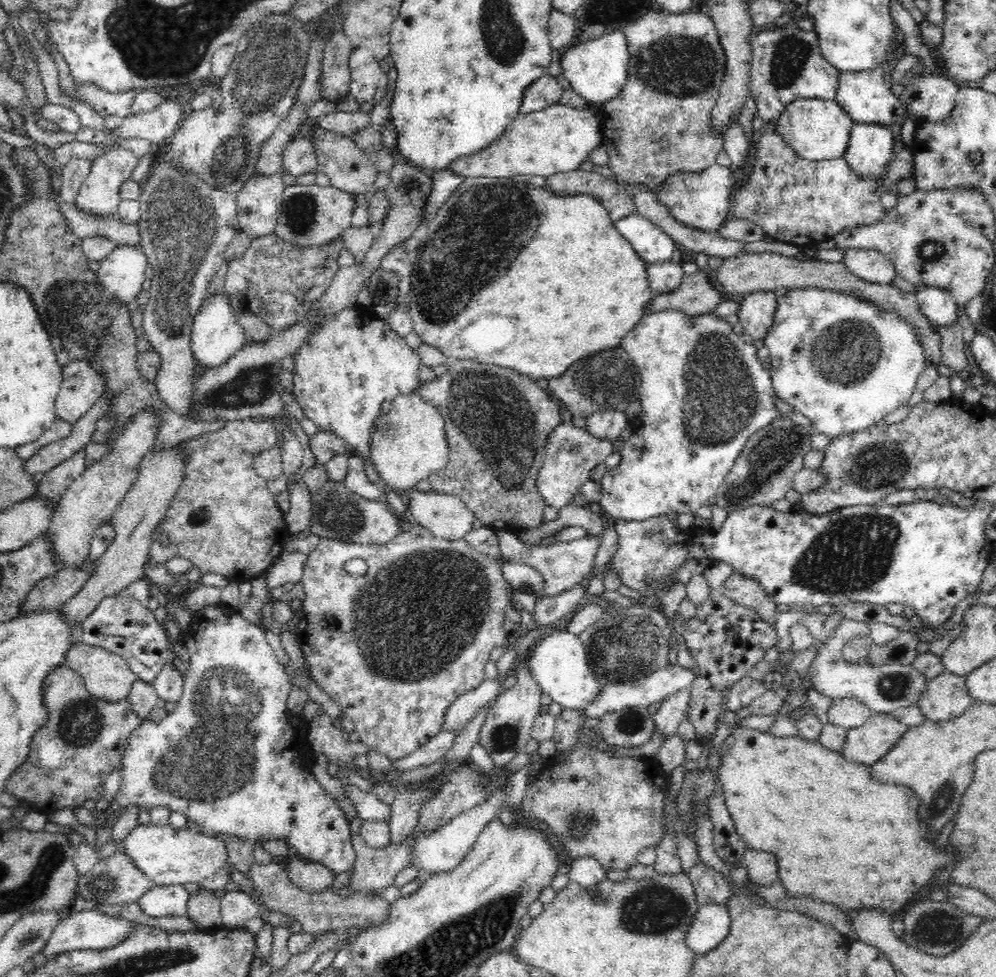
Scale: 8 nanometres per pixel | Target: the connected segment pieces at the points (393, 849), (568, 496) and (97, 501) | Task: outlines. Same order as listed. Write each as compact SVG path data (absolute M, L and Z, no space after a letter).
M416 828L415 832L410 834L409 838L402 845L390 845L384 849L372 849L365 844L365 841L358 834L352 833L352 845L354 845L354 851L356 851L352 878L348 882L348 887L350 887L352 894L362 893L371 895L374 893L374 895L378 895L387 886L392 887L396 874L403 868L412 865L412 848L414 848L414 842L418 840L418 836L422 836L422 834L430 836L432 832Z
M566 420L548 436L546 456L536 477L540 496L548 506L557 509L568 506L574 500L576 492L581 491L582 485L590 483L590 471L604 463L612 453L612 442L592 437L585 429L576 428Z
M144 410L136 415L129 419L108 456L87 468L59 498L47 530L47 538L51 540L51 551L55 554L56 563L60 563L60 570L78 567L90 557L94 532L106 523L113 523L118 505L138 478L144 455L153 448L162 424L160 415L157 410Z

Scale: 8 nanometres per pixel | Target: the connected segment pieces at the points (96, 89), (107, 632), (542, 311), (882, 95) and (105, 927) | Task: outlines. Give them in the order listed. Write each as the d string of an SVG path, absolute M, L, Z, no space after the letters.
M91 82L75 85L75 96L80 101L90 104L102 118L106 118L106 116L126 118L132 115L132 103L140 93L140 90L135 89L129 92L113 94L100 89L100 86L96 86Z
M144 578L132 582L122 592L101 600L80 625L84 644L99 646L121 656L138 679L152 683L164 666L174 660L175 655L165 627L156 621L148 607L149 597L148 582Z
M494 177L465 178L452 196L440 206L436 216L428 222L427 232L418 242L411 269L411 302L409 314L413 321L413 332L423 343L438 348L448 360L476 360L484 364L496 364L512 368L532 380L566 373L568 366L584 356L592 356L598 350L620 346L629 331L647 315L654 292L648 282L647 264L632 248L632 245L618 232L608 211L596 198L582 195L556 195L546 187L530 186L516 180Z
M888 69L840 73L835 99L855 123L878 123L888 126L894 121L903 123L909 116L905 105L892 94L887 74Z
M69 908L65 917L58 921L58 924L54 927L43 953L48 959L51 959L60 953L75 950L104 950L104 948L112 948L112 946L124 942L124 938L128 938L128 934L132 934L136 930L136 926L141 926L141 924L125 920L124 918L107 916L95 908L82 910L82 912Z

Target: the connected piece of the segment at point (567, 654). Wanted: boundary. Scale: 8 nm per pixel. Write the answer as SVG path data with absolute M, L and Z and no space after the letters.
M556 629L547 633L523 658L527 661L530 674L542 692L551 696L552 700L564 709L584 711L604 686L597 680L595 672L588 664L588 653L579 635L570 634L567 630Z

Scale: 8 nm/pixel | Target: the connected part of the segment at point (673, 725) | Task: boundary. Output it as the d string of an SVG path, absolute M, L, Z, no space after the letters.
M690 688L679 690L670 699L666 699L656 711L654 731L658 729L662 739L666 740L678 734L678 724L687 716L690 697Z

